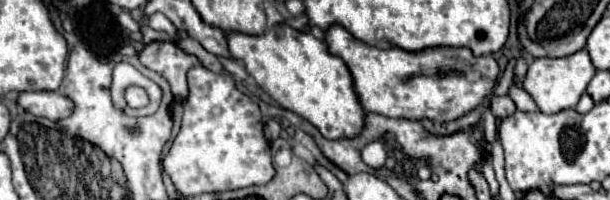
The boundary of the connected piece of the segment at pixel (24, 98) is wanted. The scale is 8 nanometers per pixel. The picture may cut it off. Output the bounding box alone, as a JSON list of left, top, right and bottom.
[18,90,74,120]

